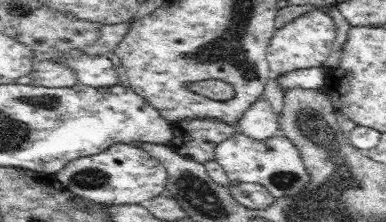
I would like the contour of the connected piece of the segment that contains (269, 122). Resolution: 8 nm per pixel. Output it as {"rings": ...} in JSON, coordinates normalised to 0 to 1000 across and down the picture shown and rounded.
{"rings":[[[684,437],[668,441],[632,505],[614,572],[653,640],[692,640],[723,595],[720,527]]]}

